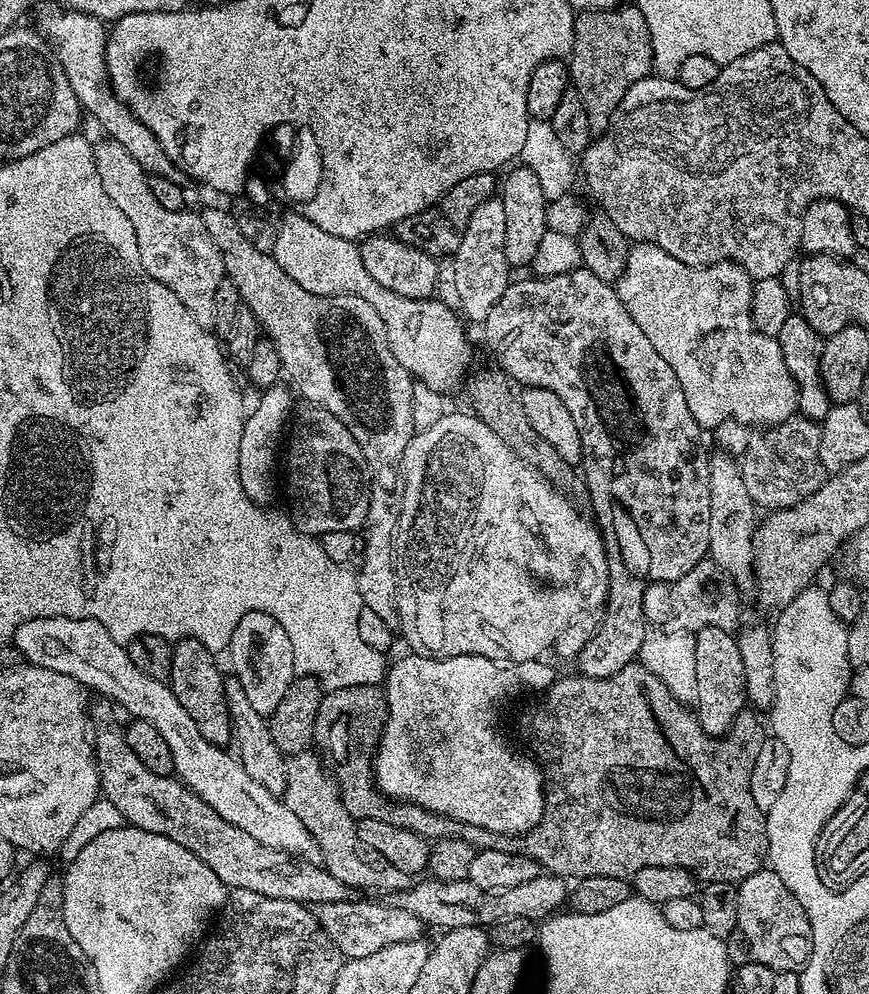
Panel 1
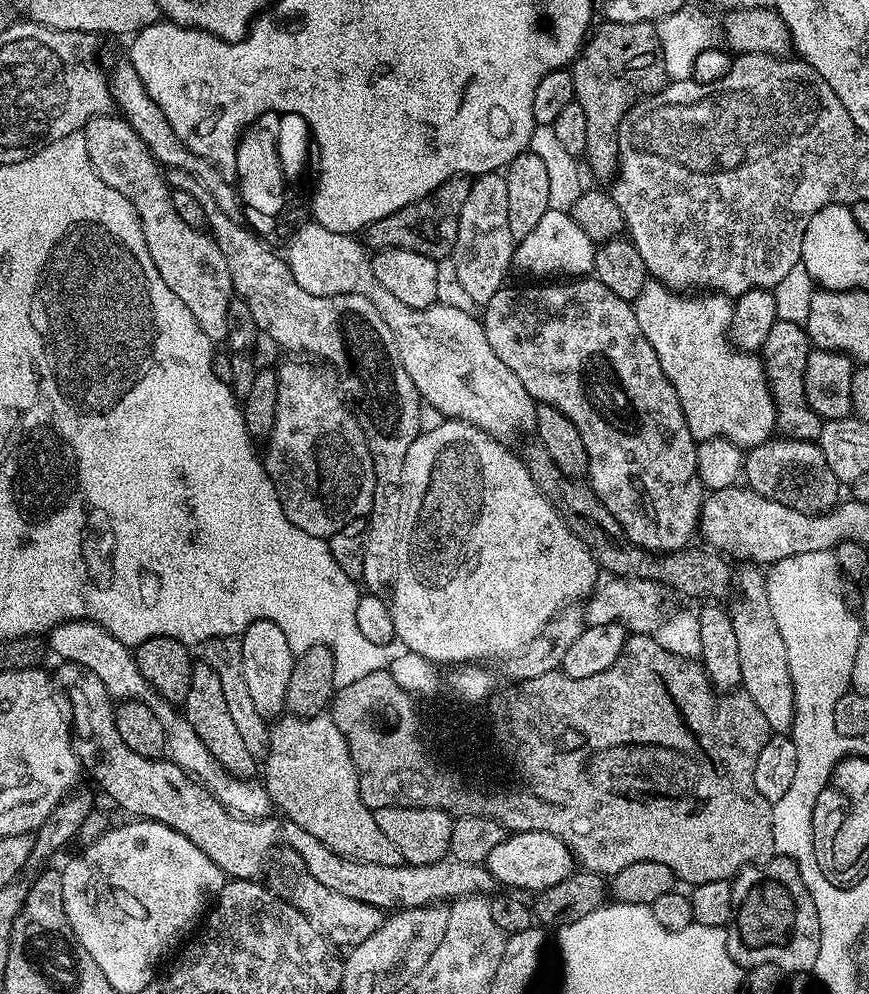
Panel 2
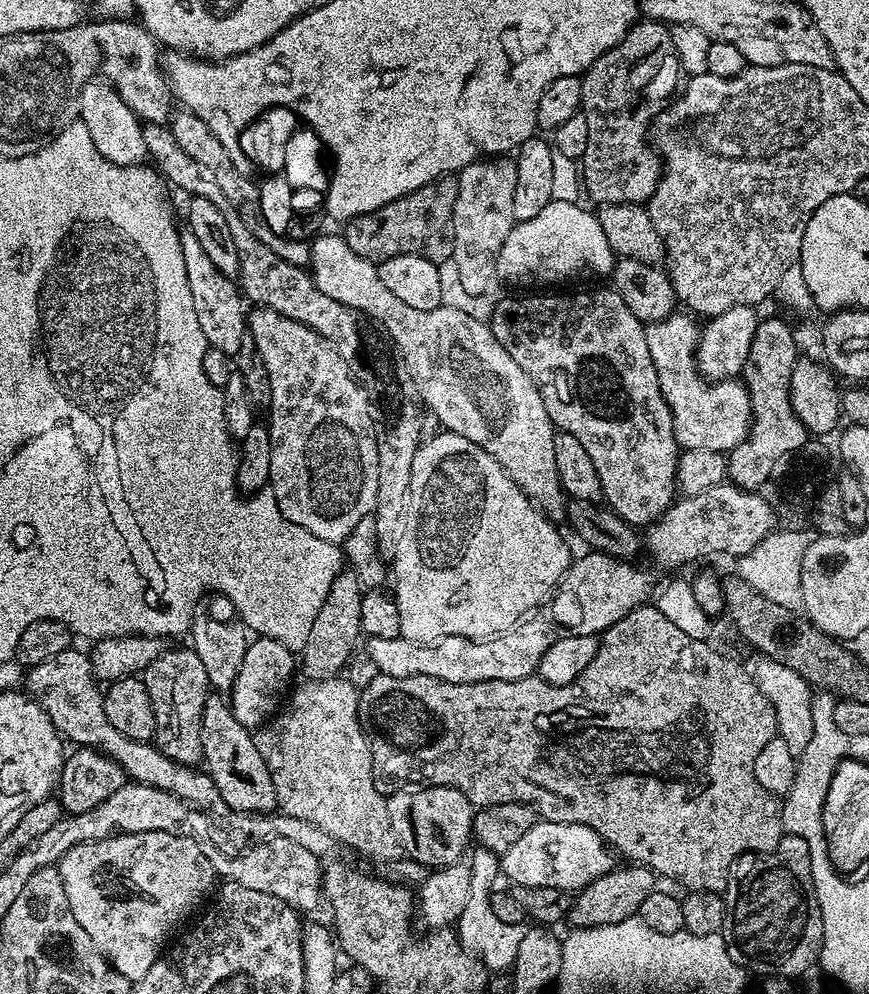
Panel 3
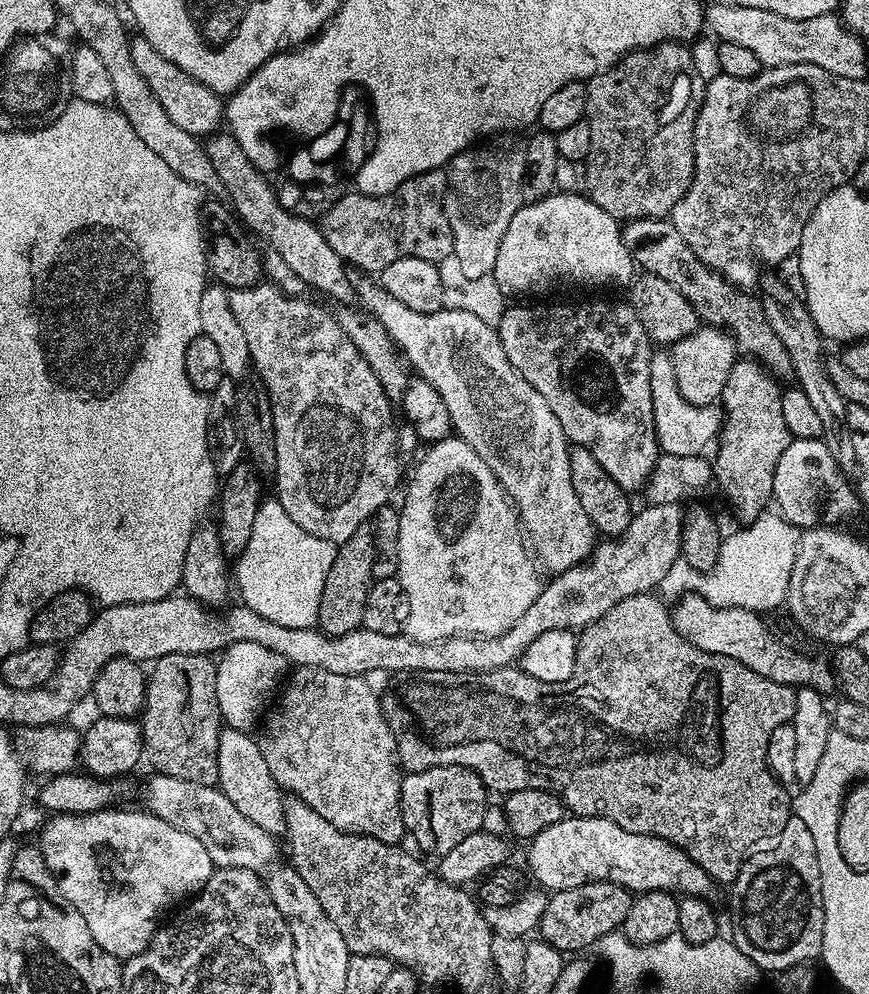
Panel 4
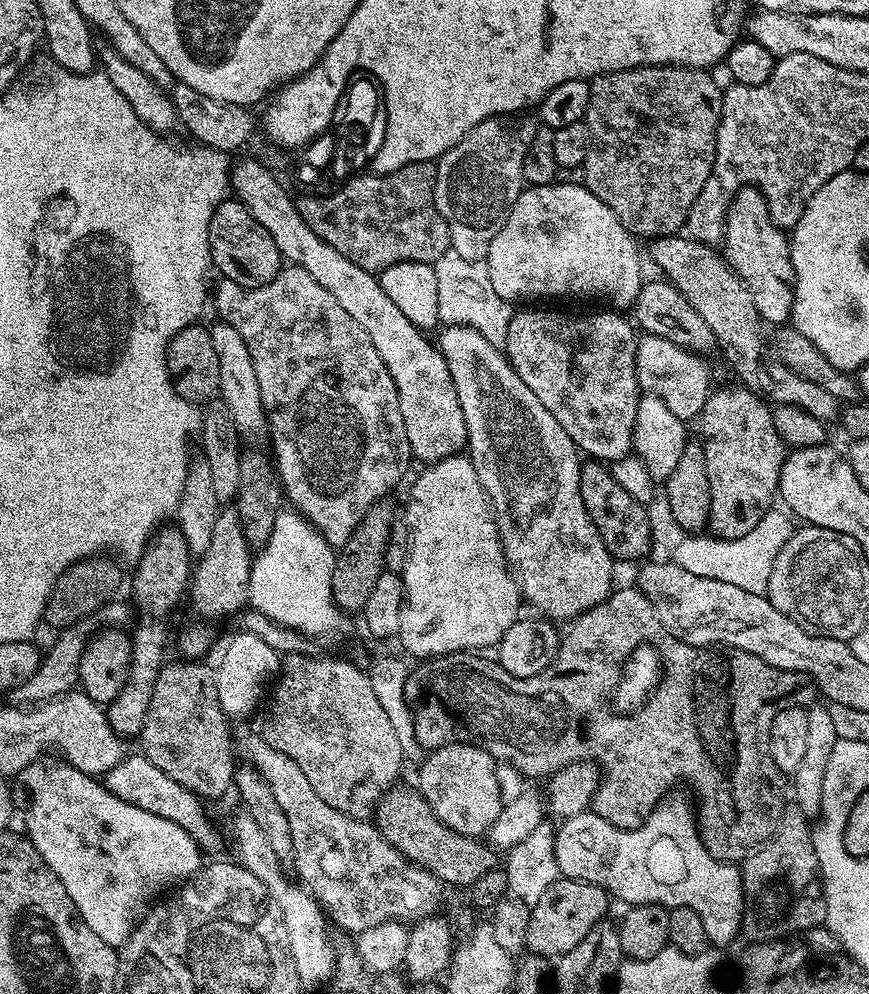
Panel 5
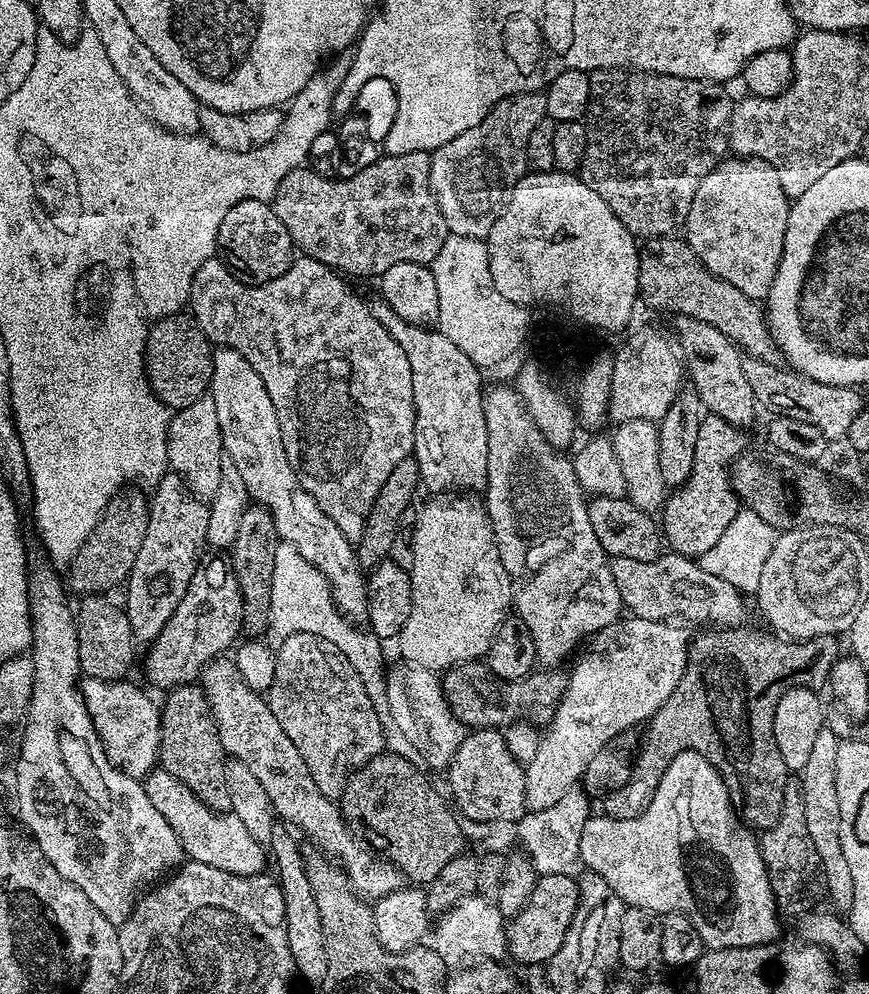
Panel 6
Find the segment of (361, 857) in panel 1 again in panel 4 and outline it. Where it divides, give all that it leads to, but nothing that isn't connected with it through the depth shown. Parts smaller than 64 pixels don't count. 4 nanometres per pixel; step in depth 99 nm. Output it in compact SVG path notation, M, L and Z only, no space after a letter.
M296 668L295 671L291 673L291 676L287 681L286 687L283 689L282 695L279 697L278 703L275 705L274 711L276 710L276 713L270 718L268 716L267 719L263 721L264 737L261 735L258 740L260 749L262 750L262 758L266 758L266 766L270 766L270 774L274 774L274 778L279 782L281 789L283 789L285 793L302 798L302 802L306 802L306 806L310 806L310 810L322 814L322 818L326 818L326 822L330 822L338 830L353 832L359 836L378 838L378 842L399 845L401 843L400 839L405 839L406 836L404 831L404 819L402 818L402 810L400 809L402 769L396 759L394 734L390 734L390 726L386 722L386 718L380 709L380 696L370 688L367 679L363 676L330 674L321 668Z

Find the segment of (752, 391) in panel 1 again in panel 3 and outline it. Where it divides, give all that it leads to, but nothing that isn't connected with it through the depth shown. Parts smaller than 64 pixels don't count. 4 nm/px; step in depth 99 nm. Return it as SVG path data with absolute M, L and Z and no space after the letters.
M673 314L665 320L647 325L646 346L650 346L650 358L654 358L654 370L658 370L658 386L666 398L674 418L674 434L681 449L712 450L727 454L744 441L752 428L752 403L748 389L739 379L709 382L696 368L696 347L700 341L701 325L691 315Z

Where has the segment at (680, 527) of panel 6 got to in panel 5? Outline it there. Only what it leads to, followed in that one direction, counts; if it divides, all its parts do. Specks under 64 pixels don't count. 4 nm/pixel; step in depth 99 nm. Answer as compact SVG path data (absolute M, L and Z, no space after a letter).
M735 387L708 393L698 425L709 475L707 531L715 539L740 542L751 536L754 526L773 511L772 499L775 501L778 496L786 445L778 430L774 430L769 401L746 387Z

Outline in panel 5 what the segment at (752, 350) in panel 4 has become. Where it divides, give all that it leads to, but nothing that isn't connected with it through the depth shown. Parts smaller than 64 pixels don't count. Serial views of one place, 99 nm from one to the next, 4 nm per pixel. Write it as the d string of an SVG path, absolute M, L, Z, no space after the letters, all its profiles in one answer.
M684 234L675 236L657 236L651 241L652 260L661 268L668 283L673 284L706 318L706 326L716 339L718 352L724 355L726 363L732 367L739 383L751 392L767 398L773 405L785 404L798 406L798 410L806 410L806 414L814 414L814 418L825 422L839 417L842 412L841 401L822 390L822 386L814 386L814 382L806 382L794 370L786 365L773 362L767 364L764 359L770 356L770 348L764 345L761 318L754 306L754 298L750 298L750 290L743 284L740 277L719 251L713 250L700 240L693 240Z

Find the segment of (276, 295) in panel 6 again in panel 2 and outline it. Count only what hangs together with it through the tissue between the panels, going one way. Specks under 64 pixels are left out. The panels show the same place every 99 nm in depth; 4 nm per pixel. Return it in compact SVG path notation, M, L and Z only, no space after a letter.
M312 362L304 363L308 364L284 364L275 369L278 378L278 410L274 430L266 440L268 453L263 453L262 463L274 482L286 518L290 518L298 530L306 530L306 534L327 538L345 531L351 520L363 521L372 511L376 475L360 422L353 409L344 405L345 397L337 381L323 367Z

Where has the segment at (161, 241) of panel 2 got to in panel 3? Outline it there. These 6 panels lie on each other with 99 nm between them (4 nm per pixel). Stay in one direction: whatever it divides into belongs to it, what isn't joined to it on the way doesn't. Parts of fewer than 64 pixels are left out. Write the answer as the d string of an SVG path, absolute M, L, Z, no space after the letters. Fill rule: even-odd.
M103 78L85 80L80 85L80 91L75 97L74 104L78 109L79 123L84 124L86 130L90 130L90 138L94 138L94 146L110 163L122 165L139 164L147 157L148 151L144 141L141 117L136 116L134 110L130 110L130 106L126 106L126 102L122 102L122 98L116 93L116 89L107 80ZM184 230L180 234L180 245L184 251L186 262L186 282L190 282L190 294L194 297L194 310L198 314L198 322L202 325L202 334L206 334L209 348L222 350L229 358L235 357L236 351L242 343L246 333L246 305L245 297L233 277L222 274L214 262L198 246L198 238Z

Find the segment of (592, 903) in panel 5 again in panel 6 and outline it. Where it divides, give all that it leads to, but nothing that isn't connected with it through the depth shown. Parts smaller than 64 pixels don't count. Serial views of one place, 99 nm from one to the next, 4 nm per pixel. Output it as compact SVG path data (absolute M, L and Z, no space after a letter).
M567 871L550 873L539 877L524 908L506 924L509 957L513 956L520 964L547 965L548 960L562 946L568 928L580 906L581 885L575 884Z

